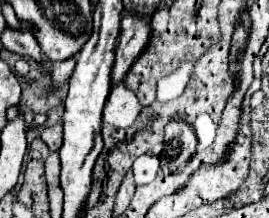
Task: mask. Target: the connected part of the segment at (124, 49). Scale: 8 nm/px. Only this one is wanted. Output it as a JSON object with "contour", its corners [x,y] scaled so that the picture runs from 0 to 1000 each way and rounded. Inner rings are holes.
{"contour":[[[506,73],[454,83],[454,147],[446,193],[431,211],[431,284],[409,339],[409,385],[454,376],[498,275],[528,248],[558,174],[558,101]]]}

